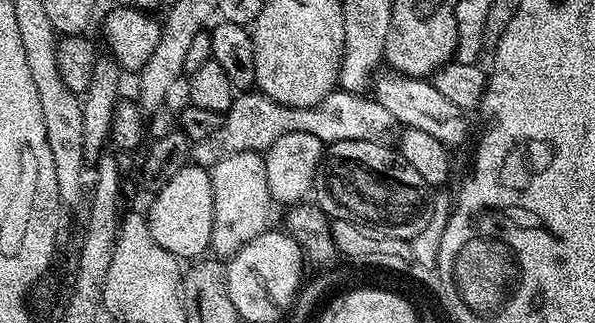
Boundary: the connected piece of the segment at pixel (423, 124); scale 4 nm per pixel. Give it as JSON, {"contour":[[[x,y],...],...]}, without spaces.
{"contour":[[[382,69],[372,80],[372,97],[388,109],[395,124],[424,129],[424,133],[430,133],[448,149],[455,149],[466,139],[463,108],[452,105],[452,101],[448,101],[448,97],[444,97],[444,93],[440,93],[440,89],[436,89],[429,78],[416,79],[393,69]]]}

